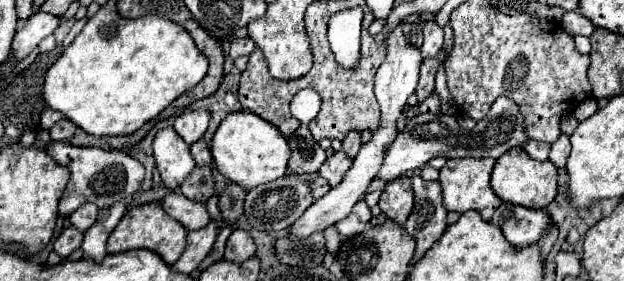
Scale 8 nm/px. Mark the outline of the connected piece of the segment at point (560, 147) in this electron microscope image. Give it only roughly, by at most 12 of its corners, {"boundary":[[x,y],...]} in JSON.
{"boundary":[[561,134],[551,146],[549,160],[565,168],[571,152],[569,136]]}

